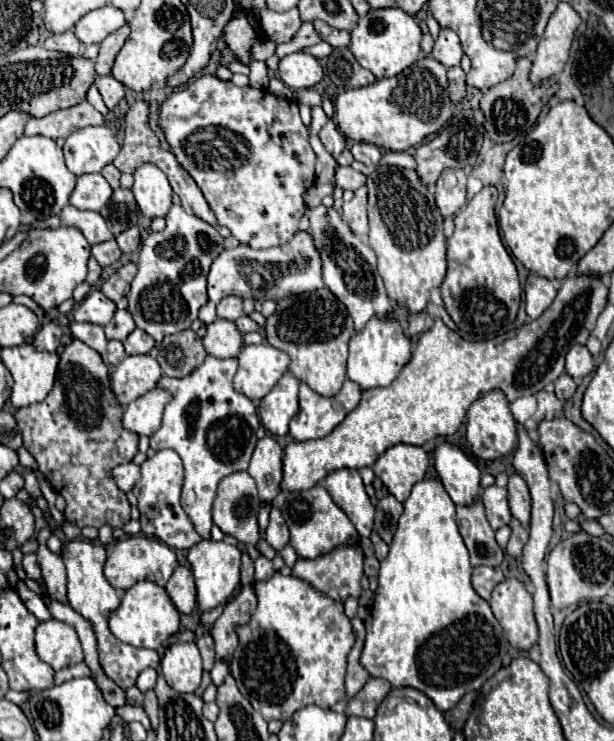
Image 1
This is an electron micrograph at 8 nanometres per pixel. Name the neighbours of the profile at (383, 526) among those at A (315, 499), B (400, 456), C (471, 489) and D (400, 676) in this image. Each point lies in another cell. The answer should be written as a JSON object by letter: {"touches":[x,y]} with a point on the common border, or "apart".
{"A":"apart","B":{"touches":[395,497]},"C":"apart","D":{"touches":[397,523]}}

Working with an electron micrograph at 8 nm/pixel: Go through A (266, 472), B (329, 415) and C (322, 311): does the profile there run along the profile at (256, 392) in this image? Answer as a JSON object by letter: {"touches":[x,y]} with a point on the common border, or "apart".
{"A":"apart","B":"apart","C":{"touches":[282,350]}}

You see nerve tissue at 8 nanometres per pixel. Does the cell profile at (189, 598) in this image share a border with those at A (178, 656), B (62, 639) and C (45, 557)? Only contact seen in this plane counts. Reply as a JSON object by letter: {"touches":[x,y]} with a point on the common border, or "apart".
{"A":"apart","B":"apart","C":"apart"}

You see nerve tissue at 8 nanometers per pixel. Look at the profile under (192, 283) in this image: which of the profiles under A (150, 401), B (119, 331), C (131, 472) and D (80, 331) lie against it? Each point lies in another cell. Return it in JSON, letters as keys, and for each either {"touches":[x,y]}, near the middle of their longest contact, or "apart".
{"A":"apart","B":{"touches":[132,317]},"C":"apart","D":"apart"}

